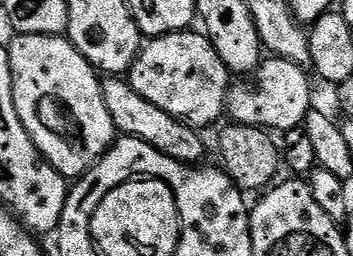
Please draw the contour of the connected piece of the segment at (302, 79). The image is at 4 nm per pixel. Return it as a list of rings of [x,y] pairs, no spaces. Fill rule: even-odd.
[[[277,58],[263,59],[256,69],[258,93],[247,100],[231,99],[228,104],[228,116],[235,124],[247,124],[265,128],[274,134],[283,134],[293,128],[305,125],[306,115],[312,111],[310,104],[310,80],[297,64]]]

